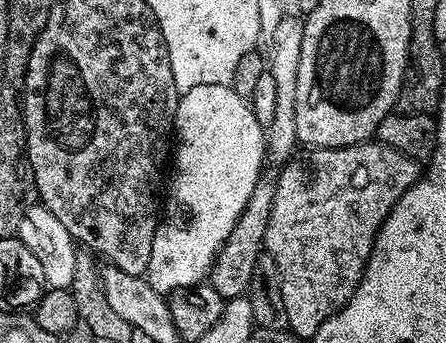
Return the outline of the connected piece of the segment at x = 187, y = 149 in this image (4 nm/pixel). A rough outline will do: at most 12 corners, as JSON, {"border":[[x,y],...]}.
{"border":[[229,85],[178,98],[174,178],[144,274],[209,278],[263,176],[264,126]]}

